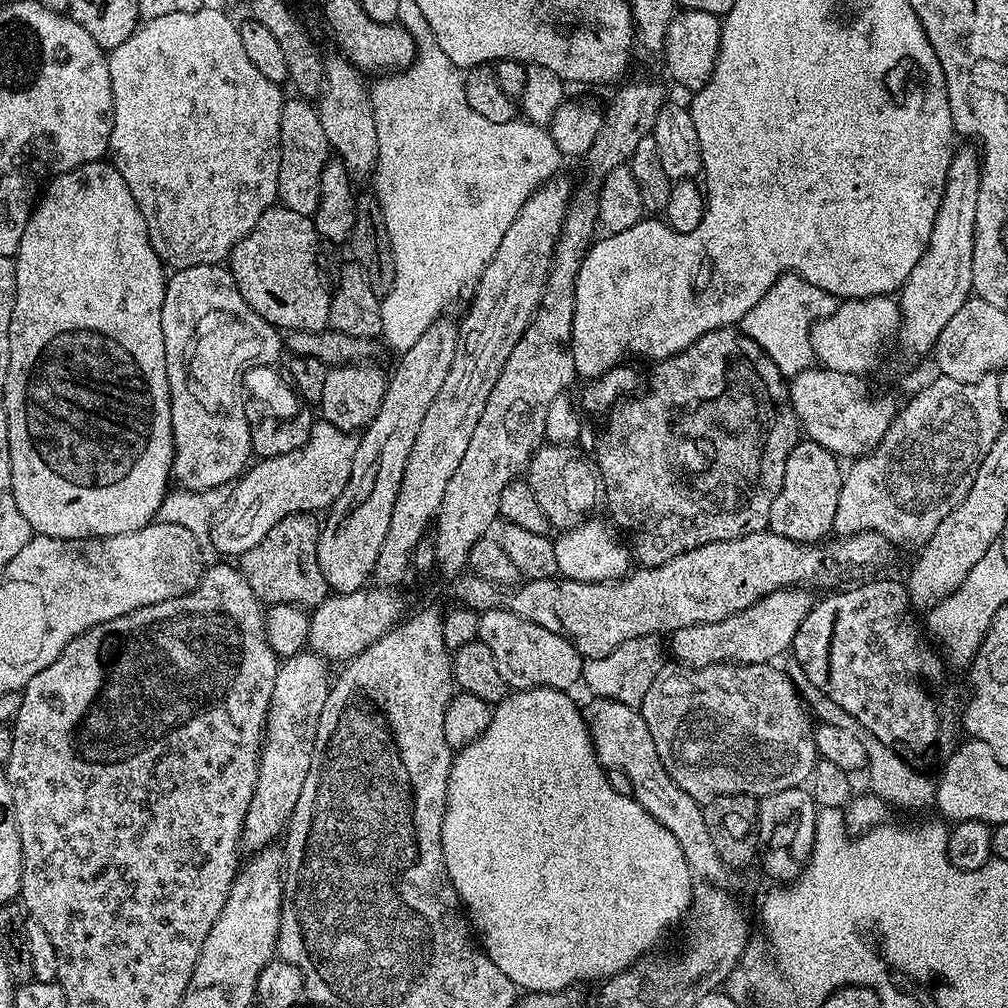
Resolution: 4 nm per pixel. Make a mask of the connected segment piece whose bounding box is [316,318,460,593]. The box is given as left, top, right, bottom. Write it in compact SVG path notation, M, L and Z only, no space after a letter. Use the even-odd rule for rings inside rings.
M448 319L435 320L410 350L399 353L397 360L400 361L387 377L380 409L363 429L364 437L361 435L357 439L350 478L346 486L342 486L342 494L338 494L332 507L327 509L325 516L328 517L322 520L316 553L322 574L333 593L359 592L373 579L378 550L382 550L386 530L390 530L390 514L394 514L394 502L402 486L406 462L414 438L418 438L418 426L422 426L430 402L438 398L446 374L450 374L450 366L454 366L460 326L455 319Z

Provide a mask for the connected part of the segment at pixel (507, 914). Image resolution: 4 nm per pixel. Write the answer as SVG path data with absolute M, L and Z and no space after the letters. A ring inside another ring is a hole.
M522 688L519 690L509 691L508 695L495 705L492 721L490 726L486 726L486 730L482 730L480 737L474 742L459 749L453 755L452 765L448 771L448 789L446 790L446 814L442 822L442 854L446 858L446 870L452 879L452 885L458 895L460 902L464 906L464 911L474 929L475 935L478 937L478 943L481 948L487 952L488 956L494 962L494 966L498 966L498 970L502 970L502 974L506 974L506 978L510 978L510 982L514 982L517 989L529 992L562 992L571 989L571 984L580 984L583 980L597 980L603 982L608 977L614 977L619 972L626 971L637 962L645 959L644 955L659 942L664 936L667 928L672 928L676 923L685 919L686 913L692 905L692 895L694 889L694 877L692 871L688 869L686 858L682 854L682 846L678 846L678 842L674 842L674 834L670 834L670 830L666 830L666 826L659 824L654 817L646 814L646 810L642 810L642 806L637 800L626 794L618 794L618 790L614 790L614 786L610 786L610 778L608 773L600 765L600 760L596 757L596 753L592 746L592 736L588 732L588 724L584 720L584 713L581 705L576 705L571 700L567 691L559 688Z

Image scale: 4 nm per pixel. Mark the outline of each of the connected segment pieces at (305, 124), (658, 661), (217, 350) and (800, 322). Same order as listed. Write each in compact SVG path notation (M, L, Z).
M304 98L295 99L285 99L282 106L278 200L283 207L294 210L294 214L315 217L322 186L322 170L328 165L330 149L317 105Z
M646 635L632 638L601 658L586 658L581 681L597 699L622 702L623 705L639 709L654 678L664 668L666 660L662 654L664 640L661 635Z
M223 263L203 264L189 268L177 268L167 277L166 294L162 298L162 338L166 342L166 378L170 386L170 418L172 419L172 441L174 442L174 458L172 459L171 479L181 489L194 492L204 492L210 488L220 488L233 483L249 467L253 459L252 424L248 420L248 412L244 409L245 393L242 391L244 374L249 368L256 368L260 364L275 365L276 359L282 352L281 333L270 322L266 322L242 298L238 286L234 282L232 273Z
M785 272L741 318L738 328L772 359L781 376L791 378L813 367L816 354L810 342L812 328L822 318L834 314L840 303L834 294L822 290L822 286L806 282L806 278L795 272Z

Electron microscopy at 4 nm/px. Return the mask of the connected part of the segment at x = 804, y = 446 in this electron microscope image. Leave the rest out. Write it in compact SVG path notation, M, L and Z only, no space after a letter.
M804 438L801 444L787 449L784 458L784 477L782 490L778 490L778 498L774 498L774 506L770 506L770 518L767 531L782 534L791 540L798 540L802 544L814 544L825 539L827 532L834 529L834 514L838 510L838 494L842 490L844 472L841 461L830 450L818 446L818 442Z

